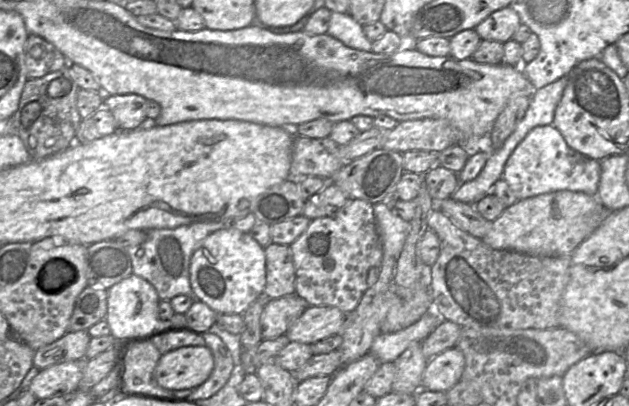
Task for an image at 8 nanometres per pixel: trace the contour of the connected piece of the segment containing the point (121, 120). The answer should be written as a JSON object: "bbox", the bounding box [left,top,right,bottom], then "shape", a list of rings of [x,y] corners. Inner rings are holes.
{"bbox":[102,95,147,131],"shape":[[[111,95],[103,100],[102,107],[113,114],[118,131],[134,130],[146,125],[147,99],[141,95]]]}

